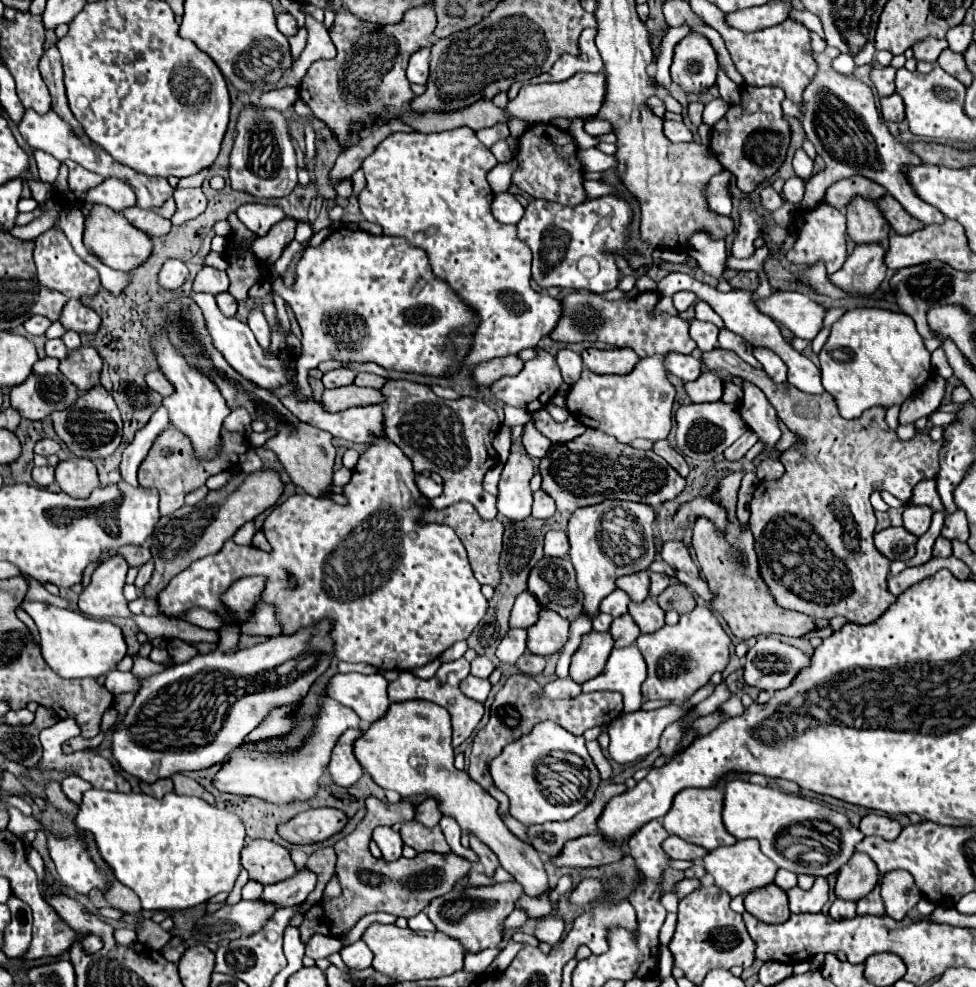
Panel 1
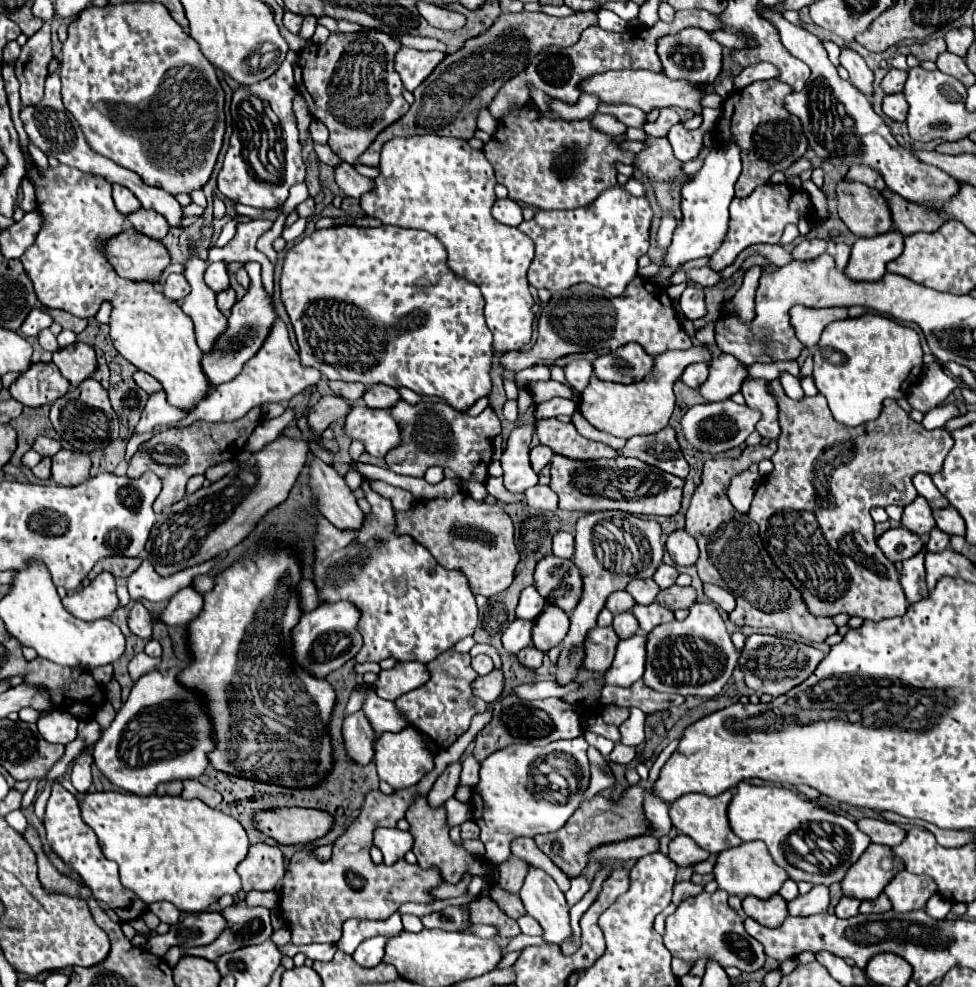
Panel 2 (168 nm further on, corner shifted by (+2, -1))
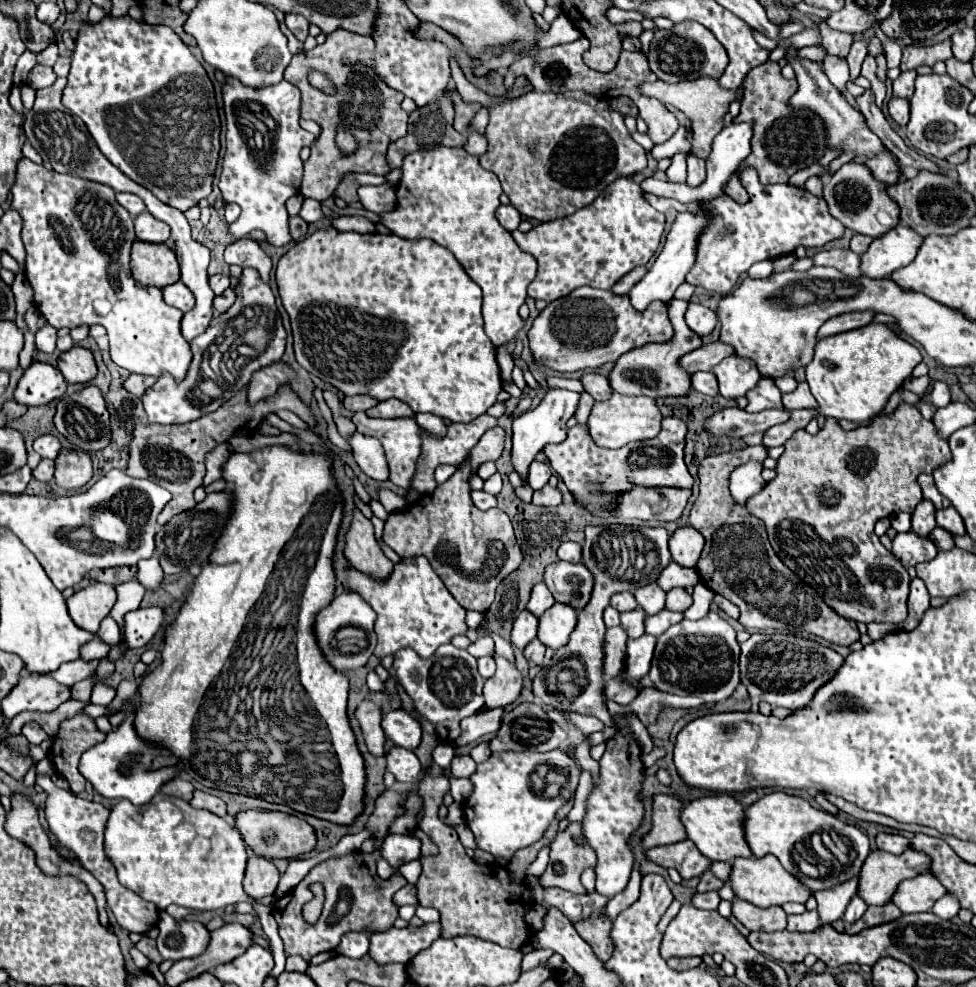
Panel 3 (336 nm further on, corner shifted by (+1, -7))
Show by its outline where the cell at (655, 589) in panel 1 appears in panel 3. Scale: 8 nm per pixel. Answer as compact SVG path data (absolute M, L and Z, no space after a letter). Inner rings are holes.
M671 562L663 572L661 576L657 578L657 584L661 586L661 590L669 592L671 588L689 588L689 586L695 586L699 584L699 574L695 568L683 568L675 562Z

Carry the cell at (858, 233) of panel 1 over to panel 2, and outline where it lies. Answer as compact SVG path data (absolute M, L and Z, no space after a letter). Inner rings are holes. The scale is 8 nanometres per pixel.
M842 180L836 186L838 216L856 236L878 236L892 228L892 214L886 198L860 182Z

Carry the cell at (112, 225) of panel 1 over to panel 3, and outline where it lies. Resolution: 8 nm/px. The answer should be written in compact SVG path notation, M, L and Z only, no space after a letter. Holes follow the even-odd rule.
M135 240L131 248L131 276L143 286L165 288L179 280L179 264L175 252L165 244Z

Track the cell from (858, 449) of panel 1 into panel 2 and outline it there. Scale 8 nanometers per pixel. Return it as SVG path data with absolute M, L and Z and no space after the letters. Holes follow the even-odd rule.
M772 380L770 382L770 390L772 394L778 398L778 406L780 406L780 436L778 436L778 450L776 454L770 458L772 464L774 464L774 470L770 476L766 476L762 480L762 484L756 488L756 494L754 494L754 500L752 500L752 506L750 506L750 512L748 516L752 520L758 522L760 526L760 534L762 534L762 540L764 540L764 546L768 550L768 554L772 556L774 564L790 578L790 582L802 592L802 598L808 606L808 610L814 614L814 616L836 616L840 612L846 612L850 616L860 616L864 620L884 620L884 618L894 618L894 616L902 616L906 610L908 610L908 604L906 604L906 596L904 596L904 590L900 586L900 576L898 576L898 570L896 566L882 554L882 550L878 548L876 544L876 536L874 536L874 520L870 516L870 510L876 507L886 508L887 506L899 505L901 507L908 506L910 502L914 502L914 498L918 496L914 484L912 484L912 476L916 472L928 472L930 476L940 472L942 464L944 464L944 458L946 454L950 452L952 448L952 438L946 430L926 430L922 424L914 422L910 418L910 414L906 410L902 410L898 406L896 400L886 400L884 402L884 408L880 412L880 416L876 420L870 420L870 422L864 422L862 426L842 426L840 422L836 422L830 414L830 408L828 408L828 402L826 398L822 398L822 394L816 394L812 398L804 398L804 400L792 400L784 394L782 386L778 380Z

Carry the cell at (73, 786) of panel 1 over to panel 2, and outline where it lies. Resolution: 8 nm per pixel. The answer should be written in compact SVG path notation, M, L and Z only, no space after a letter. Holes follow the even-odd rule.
M84 748L84 750L76 756L74 766L72 766L72 774L70 774L72 786L74 786L78 792L86 792L88 786L92 784L90 766L92 766L92 756L90 756L90 754L86 752L86 748Z

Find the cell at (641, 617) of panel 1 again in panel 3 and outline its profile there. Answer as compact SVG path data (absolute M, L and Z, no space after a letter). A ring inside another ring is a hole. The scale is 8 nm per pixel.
M661 610L661 612L645 618L645 634L661 636L669 626L673 626L681 620L683 620L683 614L675 614L671 610Z

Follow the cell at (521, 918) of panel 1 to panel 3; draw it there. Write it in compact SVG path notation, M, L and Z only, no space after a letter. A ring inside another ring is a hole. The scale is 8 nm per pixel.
M423 924L421 928L407 926L403 930L391 928L387 932L371 934L371 944L369 944L369 956L377 964L391 964L391 962L401 962L407 964L415 952L429 948L431 942L441 938L441 924Z

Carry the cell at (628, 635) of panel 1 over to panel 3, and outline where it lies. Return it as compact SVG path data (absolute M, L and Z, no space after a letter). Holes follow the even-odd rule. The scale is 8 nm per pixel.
M641 608L621 614L621 628L627 632L629 638L639 638L643 634L643 618L645 618L645 612Z

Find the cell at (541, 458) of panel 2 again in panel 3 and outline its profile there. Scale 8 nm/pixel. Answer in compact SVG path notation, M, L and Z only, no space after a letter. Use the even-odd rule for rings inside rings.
M535 460L531 464L531 468L529 468L529 486L533 490L539 490L539 488L543 488L547 484L549 476L551 476L551 468L545 462Z

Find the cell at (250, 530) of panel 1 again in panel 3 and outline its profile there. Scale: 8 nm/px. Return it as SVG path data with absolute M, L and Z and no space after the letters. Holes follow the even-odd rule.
M147 558L147 560L141 560L139 564L139 572L137 572L137 580L141 582L141 586L145 586L145 590L159 590L161 584L163 584L164 572L161 570L161 566L158 558Z

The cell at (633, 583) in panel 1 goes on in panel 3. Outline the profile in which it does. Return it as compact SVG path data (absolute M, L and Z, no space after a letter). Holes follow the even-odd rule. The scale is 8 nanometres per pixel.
M647 584L639 590L633 592L637 604L647 612L647 614L657 614L665 608L665 592L657 584Z

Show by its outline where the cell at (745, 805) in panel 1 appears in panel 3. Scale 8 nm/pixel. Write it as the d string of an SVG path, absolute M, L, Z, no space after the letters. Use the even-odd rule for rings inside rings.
M771 792L771 794L765 794L763 798L759 798L755 804L747 806L745 808L745 818L743 818L743 828L745 828L745 840L753 852L753 856L761 858L765 854L773 854L779 858L779 862L783 864L783 868L793 874L797 880L801 880L801 884L805 884L811 892L817 892L817 890L827 890L827 888L833 888L845 880L849 880L853 874L851 866L843 866L843 876L831 876L831 878L825 878L825 880L815 880L815 878L809 878L805 874L801 874L801 870L797 868L797 864L793 862L791 858L791 850L793 850L793 844L803 840L805 836L811 836L813 832L821 832L821 830L835 830L839 836L845 836L851 840L851 846L853 846L853 862L855 862L855 876L859 874L861 870L861 864L863 860L867 858L869 854L869 840L867 836L855 825L847 824L841 821L838 817L815 806L811 806L807 800L803 798L797 798L797 796L789 796L785 792Z

